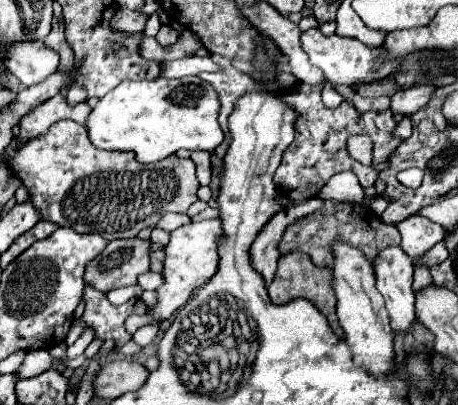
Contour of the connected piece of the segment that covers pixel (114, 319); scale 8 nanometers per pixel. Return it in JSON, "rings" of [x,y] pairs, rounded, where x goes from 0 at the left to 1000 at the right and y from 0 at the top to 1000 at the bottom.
{"rings":[[[186,709],[186,723],[181,723],[186,743],[190,743],[190,758],[186,758],[186,773],[181,773],[181,788],[177,798],[164,798],[155,802],[155,817],[142,837],[146,852],[155,852],[181,817],[181,807],[203,807],[207,822],[212,822],[212,837],[247,837],[251,842],[251,857],[264,857],[269,847],[277,847],[286,837],[286,827],[277,827],[269,798],[282,778],[312,778],[321,773],[321,753],[303,738],[303,733],[290,733],[282,738],[277,748],[251,758],[234,743],[229,723],[203,714],[203,709]]]}

